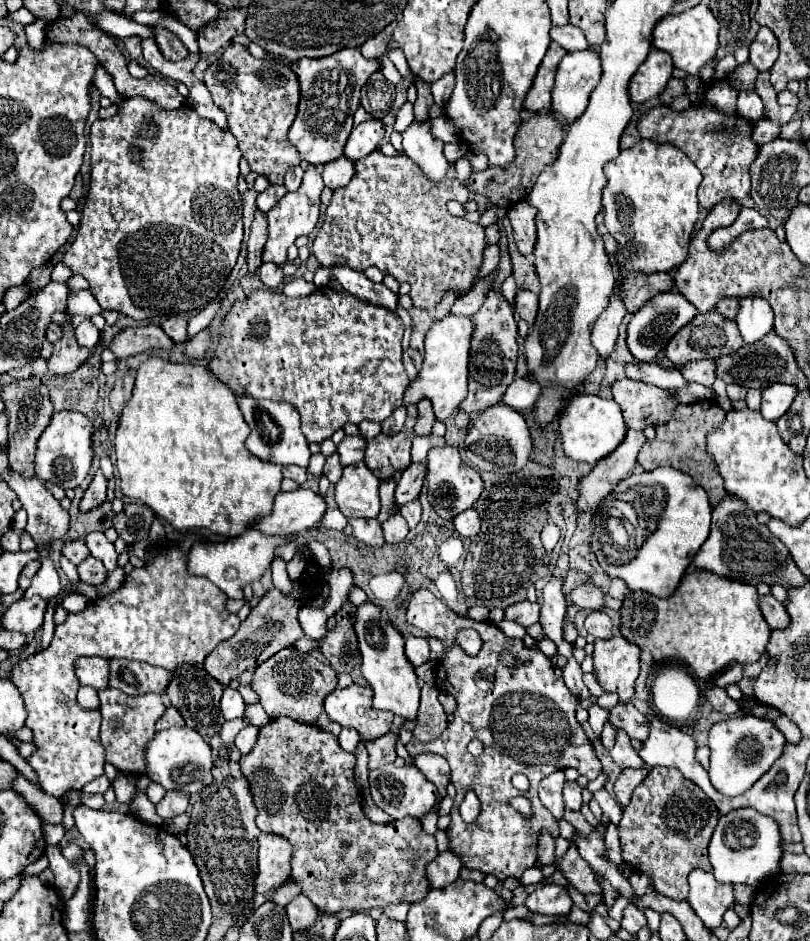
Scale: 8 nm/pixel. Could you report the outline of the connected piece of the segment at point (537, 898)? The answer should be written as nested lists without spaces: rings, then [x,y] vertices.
[[[547,884],[547,886],[539,886],[539,888],[531,890],[525,900],[525,906],[535,914],[547,914],[547,916],[561,914],[561,916],[565,916],[565,914],[569,914],[573,900],[569,898],[569,894],[563,886]]]

